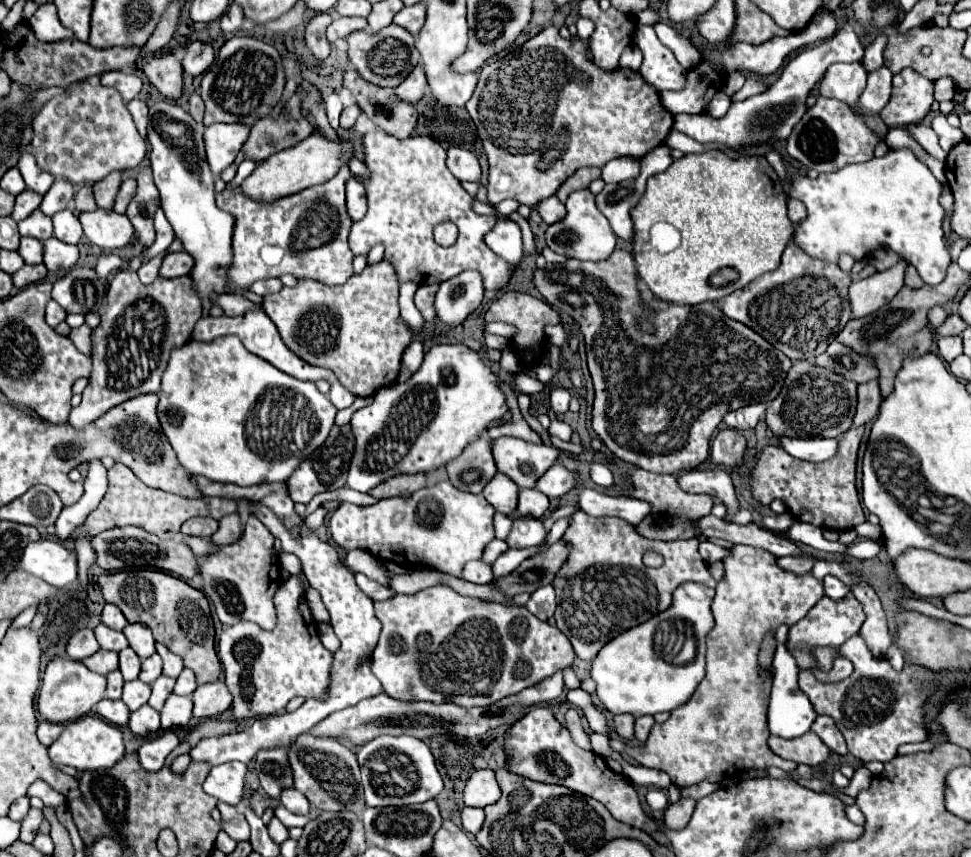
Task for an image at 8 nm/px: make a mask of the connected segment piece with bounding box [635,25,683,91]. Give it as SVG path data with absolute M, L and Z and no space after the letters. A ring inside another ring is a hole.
M639 25L635 29L635 45L643 53L643 63L639 75L645 83L653 85L657 91L665 91L665 83L675 83L675 69L683 69L671 49L661 45L651 25Z

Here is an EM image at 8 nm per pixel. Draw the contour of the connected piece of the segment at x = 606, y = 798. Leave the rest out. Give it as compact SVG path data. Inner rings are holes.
M535 707L531 713L527 713L525 719L521 719L517 725L511 727L511 731L505 733L503 749L507 755L505 769L509 773L515 773L539 783L565 785L577 793L583 793L587 797L601 801L611 811L611 815L621 823L633 825L645 833L653 833L657 829L657 821L641 809L639 797L631 781L625 775L611 771L605 759L599 757L597 753L577 747L569 729L557 721L553 709Z

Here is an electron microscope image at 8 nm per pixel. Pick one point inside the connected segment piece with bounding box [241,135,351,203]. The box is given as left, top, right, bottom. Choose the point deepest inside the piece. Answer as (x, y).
(314, 160)

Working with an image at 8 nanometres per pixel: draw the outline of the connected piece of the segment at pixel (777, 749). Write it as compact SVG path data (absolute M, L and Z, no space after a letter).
M807 731L805 735L793 739L793 741L769 737L769 747L775 755L779 755L783 759L789 759L795 763L805 763L811 767L821 765L831 755L831 749L813 731Z

